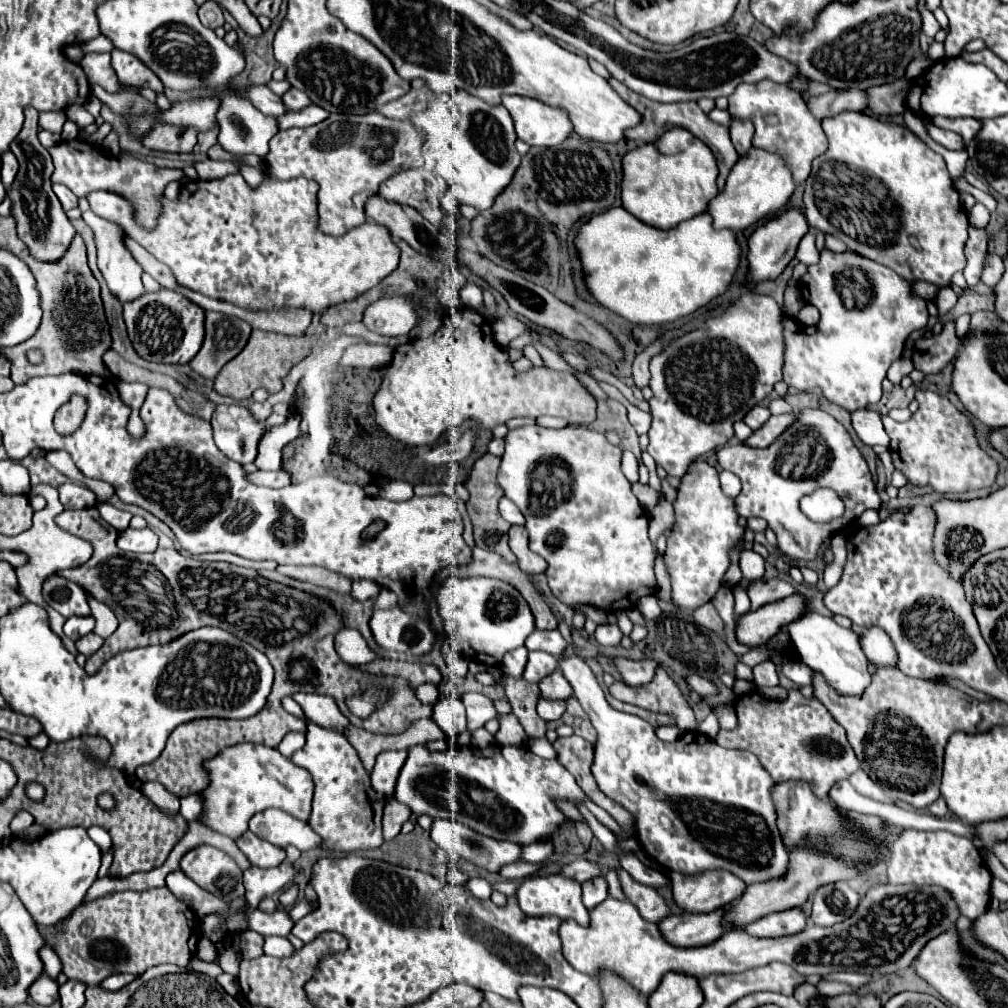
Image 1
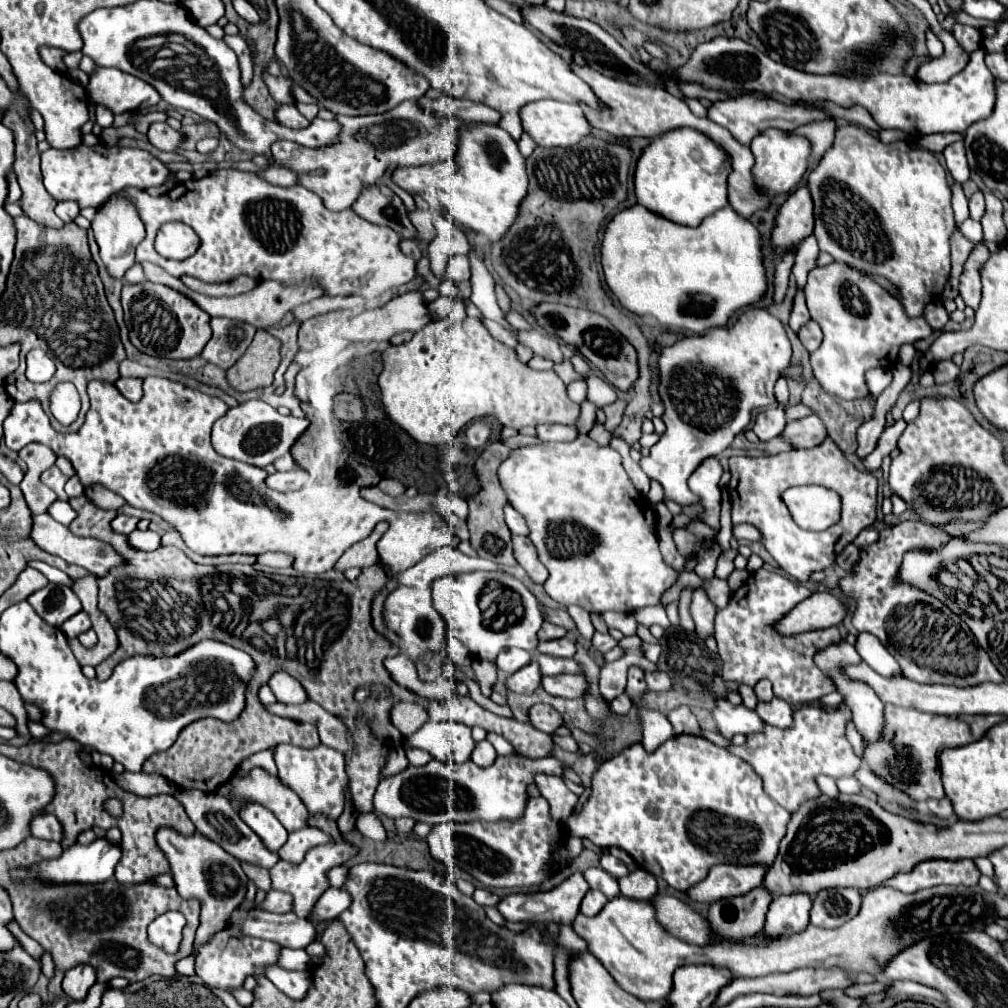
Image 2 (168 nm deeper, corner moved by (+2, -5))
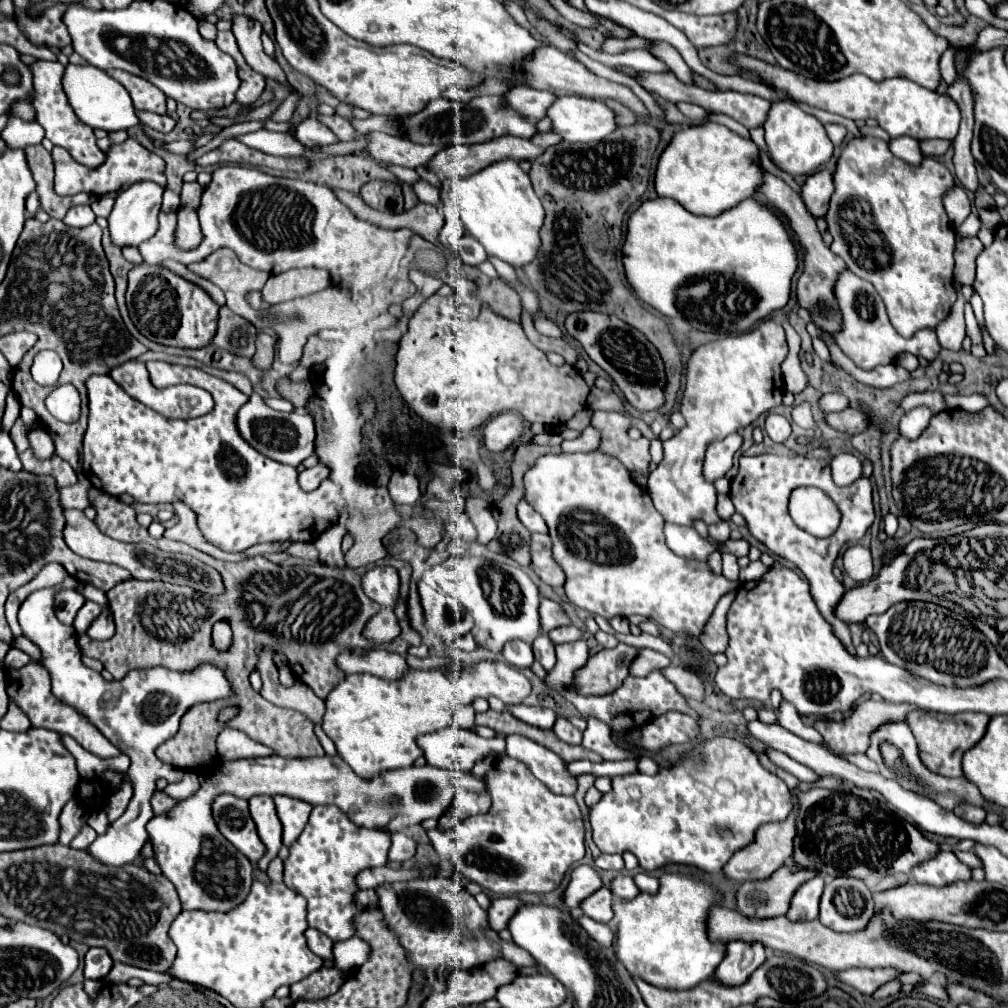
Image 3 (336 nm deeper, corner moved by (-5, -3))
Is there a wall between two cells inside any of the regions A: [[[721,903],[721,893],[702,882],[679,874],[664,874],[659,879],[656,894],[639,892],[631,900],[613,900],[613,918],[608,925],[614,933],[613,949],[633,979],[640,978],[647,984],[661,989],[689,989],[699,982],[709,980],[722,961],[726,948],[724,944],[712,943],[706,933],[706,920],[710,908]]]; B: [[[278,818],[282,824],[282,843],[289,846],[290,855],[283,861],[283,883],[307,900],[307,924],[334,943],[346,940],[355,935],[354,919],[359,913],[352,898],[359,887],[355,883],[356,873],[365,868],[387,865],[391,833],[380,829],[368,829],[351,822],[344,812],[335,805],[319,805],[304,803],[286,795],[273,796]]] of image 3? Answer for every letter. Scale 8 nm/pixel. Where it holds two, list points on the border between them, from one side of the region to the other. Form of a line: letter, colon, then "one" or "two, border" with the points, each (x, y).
A: one
B: two, border (313, 806), (306, 823), (290, 846)

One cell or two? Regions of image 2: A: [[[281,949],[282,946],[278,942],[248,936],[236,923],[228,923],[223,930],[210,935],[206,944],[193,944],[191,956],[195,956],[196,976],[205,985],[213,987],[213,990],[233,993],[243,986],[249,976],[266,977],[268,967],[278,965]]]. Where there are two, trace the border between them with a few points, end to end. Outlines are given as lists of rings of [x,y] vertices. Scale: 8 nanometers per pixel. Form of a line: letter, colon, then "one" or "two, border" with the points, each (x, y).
A: one

